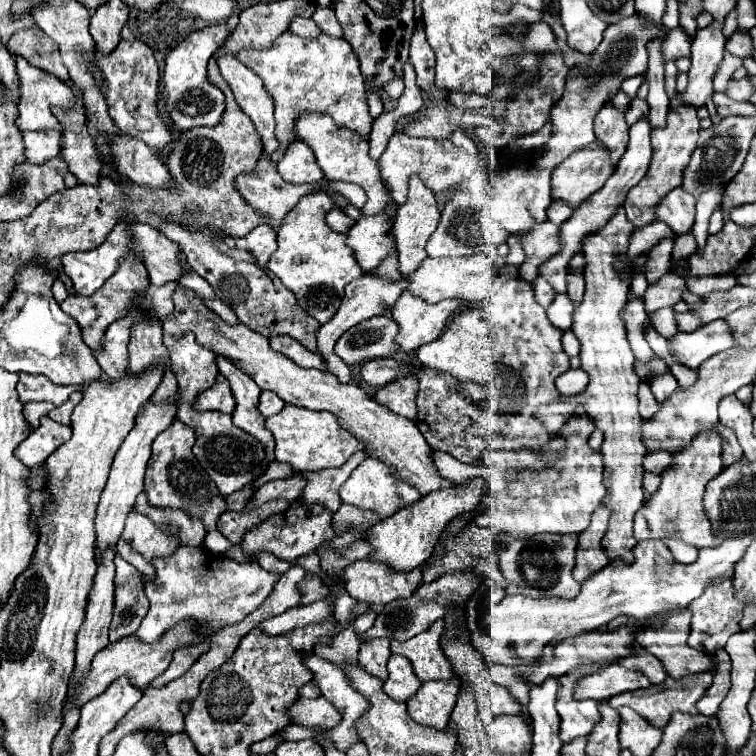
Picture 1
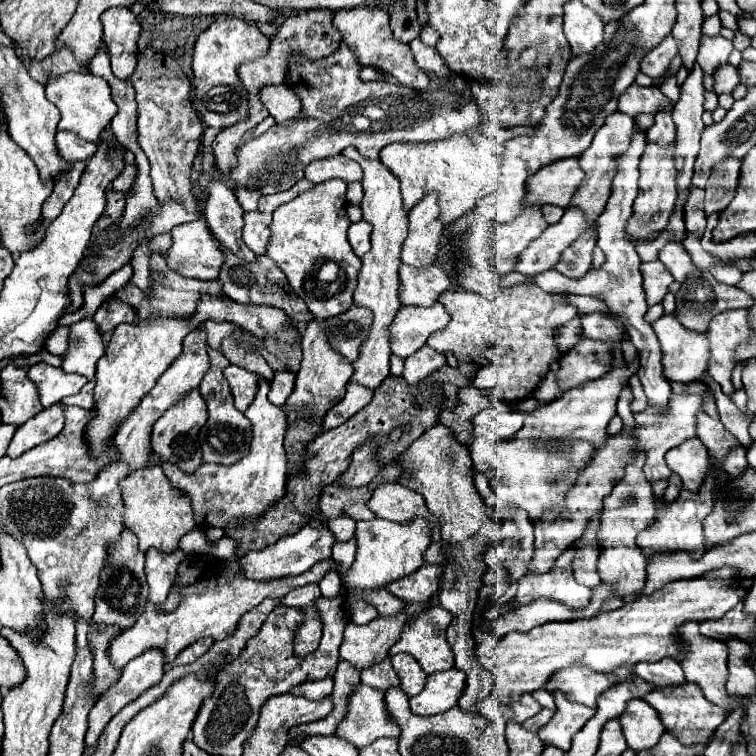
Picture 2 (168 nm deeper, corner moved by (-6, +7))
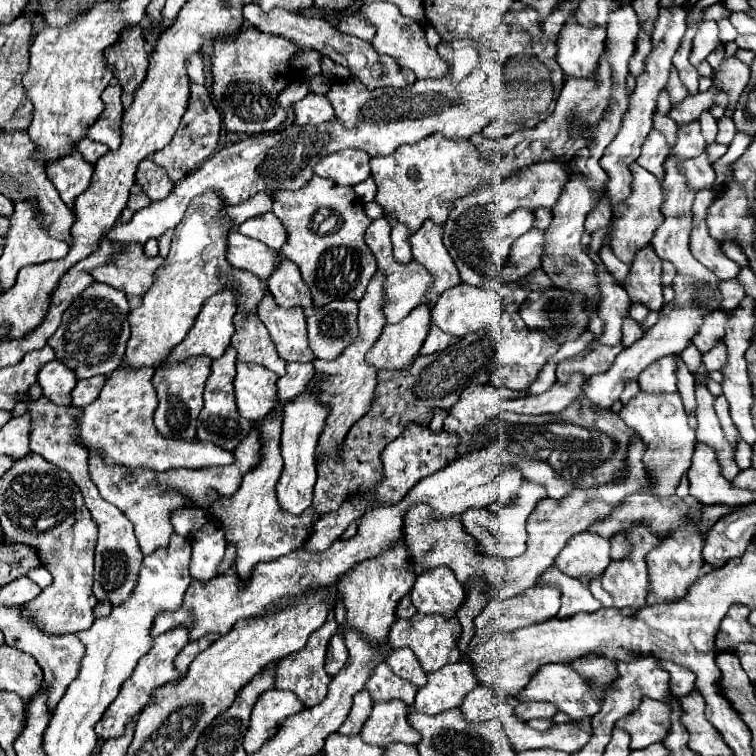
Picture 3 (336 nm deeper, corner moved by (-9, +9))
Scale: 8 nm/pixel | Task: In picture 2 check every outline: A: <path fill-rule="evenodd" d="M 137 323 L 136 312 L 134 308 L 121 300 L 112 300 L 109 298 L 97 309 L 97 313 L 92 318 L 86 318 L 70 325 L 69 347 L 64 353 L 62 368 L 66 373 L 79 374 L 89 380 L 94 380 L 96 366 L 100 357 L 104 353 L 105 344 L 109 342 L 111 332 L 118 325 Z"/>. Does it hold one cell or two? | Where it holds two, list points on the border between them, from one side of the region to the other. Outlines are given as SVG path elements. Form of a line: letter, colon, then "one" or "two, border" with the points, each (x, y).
A: two, border (92, 318), (96, 324), (97, 333), (104, 344)

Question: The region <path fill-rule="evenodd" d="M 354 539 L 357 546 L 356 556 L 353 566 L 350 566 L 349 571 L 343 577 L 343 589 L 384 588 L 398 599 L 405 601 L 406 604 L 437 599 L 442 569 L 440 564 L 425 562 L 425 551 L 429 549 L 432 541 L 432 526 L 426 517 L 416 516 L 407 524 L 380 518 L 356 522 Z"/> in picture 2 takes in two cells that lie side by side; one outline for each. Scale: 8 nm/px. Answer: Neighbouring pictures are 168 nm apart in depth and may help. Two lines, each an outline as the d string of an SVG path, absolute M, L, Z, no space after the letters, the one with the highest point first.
M416 516L407 524L373 518L370 521L356 522L354 539L357 546L356 556L353 566L350 566L343 577L343 589L384 588L426 564L425 551L431 546L432 526L426 517L421 516Z
M426 563L414 573L384 586L384 589L406 604L435 600L440 587L441 572L440 564Z

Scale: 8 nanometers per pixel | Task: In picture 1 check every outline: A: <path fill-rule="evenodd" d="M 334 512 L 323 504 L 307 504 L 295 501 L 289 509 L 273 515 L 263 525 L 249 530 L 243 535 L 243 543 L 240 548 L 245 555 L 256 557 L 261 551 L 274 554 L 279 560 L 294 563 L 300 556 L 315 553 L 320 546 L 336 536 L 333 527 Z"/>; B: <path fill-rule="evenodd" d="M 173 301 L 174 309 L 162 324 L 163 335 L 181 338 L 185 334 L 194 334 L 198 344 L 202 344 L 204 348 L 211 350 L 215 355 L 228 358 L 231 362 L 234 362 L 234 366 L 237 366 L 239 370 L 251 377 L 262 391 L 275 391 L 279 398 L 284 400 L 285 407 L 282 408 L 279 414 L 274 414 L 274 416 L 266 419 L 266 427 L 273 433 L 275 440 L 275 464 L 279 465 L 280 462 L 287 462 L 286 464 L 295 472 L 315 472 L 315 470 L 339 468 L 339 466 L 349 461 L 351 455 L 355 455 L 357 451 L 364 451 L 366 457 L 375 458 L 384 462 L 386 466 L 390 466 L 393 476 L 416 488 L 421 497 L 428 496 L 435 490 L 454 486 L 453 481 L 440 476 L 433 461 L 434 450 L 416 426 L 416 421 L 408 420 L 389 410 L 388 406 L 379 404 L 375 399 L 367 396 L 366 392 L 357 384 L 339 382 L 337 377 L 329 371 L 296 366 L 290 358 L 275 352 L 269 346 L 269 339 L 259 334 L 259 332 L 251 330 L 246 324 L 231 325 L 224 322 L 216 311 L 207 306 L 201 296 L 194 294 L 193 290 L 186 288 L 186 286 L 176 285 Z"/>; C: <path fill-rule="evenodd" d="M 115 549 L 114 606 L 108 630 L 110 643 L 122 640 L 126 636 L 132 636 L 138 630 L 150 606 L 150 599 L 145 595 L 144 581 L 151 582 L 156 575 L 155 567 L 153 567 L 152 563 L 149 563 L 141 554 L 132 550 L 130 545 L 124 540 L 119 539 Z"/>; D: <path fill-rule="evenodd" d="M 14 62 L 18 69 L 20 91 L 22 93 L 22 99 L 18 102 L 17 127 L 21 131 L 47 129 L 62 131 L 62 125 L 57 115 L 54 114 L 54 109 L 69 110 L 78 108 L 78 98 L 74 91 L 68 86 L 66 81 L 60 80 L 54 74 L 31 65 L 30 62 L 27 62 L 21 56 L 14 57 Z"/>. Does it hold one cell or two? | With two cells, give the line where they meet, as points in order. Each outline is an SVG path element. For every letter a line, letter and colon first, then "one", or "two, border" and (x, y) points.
A: one
B: two, border (285, 403), (332, 413), (335, 420), (364, 446), (364, 450)
C: two, border (116, 553), (118, 552), (125, 558), (145, 580)
D: one

